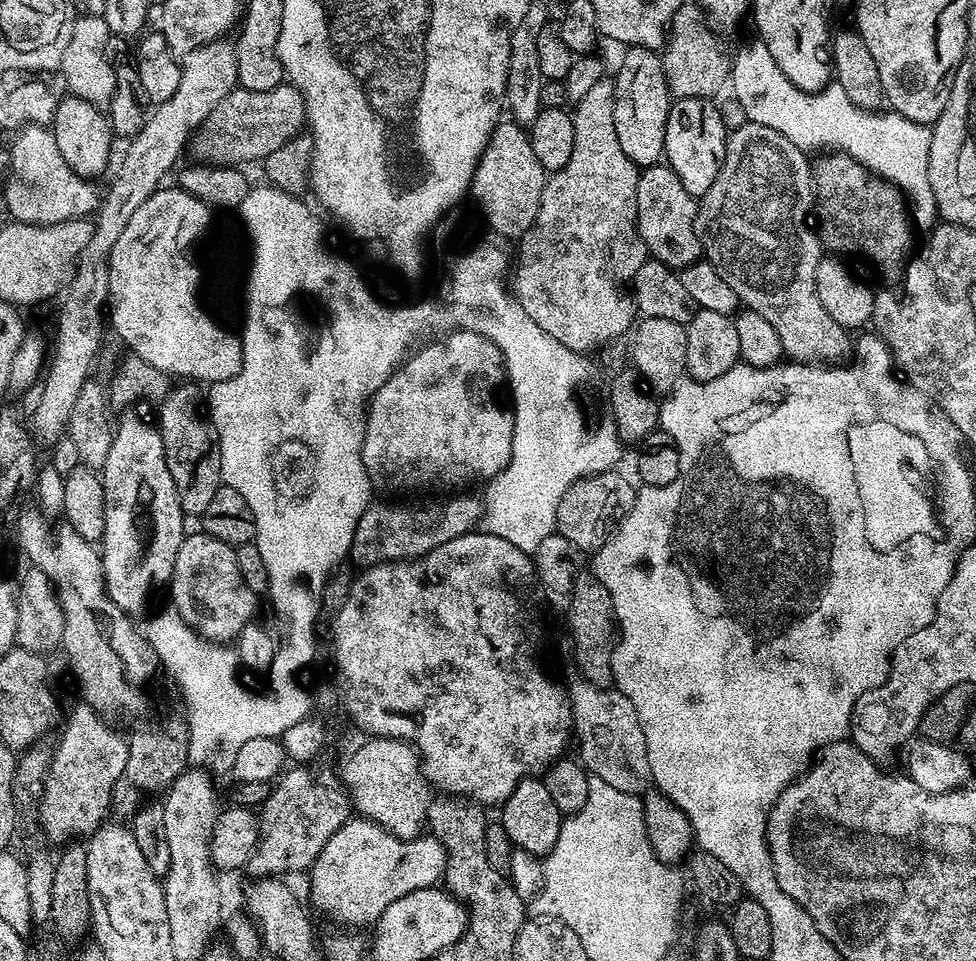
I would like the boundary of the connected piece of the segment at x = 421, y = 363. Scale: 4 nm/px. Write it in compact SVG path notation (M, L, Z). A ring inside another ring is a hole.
M459 331L443 338L436 338L431 341L429 348L424 348L416 357L403 361L399 370L393 371L391 378L384 383L376 393L366 409L366 419L364 421L364 445L362 446L362 458L364 459L364 469L368 471L368 477L377 485L385 484L388 488L456 488L452 490L464 490L467 484L476 484L479 480L488 482L492 477L510 462L511 456L511 436L512 436L512 416L500 405L500 400L496 395L506 384L506 373L504 371L504 359L494 346L482 334L477 332Z

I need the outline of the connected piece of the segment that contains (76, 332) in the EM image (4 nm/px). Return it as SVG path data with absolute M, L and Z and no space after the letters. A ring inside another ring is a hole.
M221 38L219 40L215 40L214 42L210 42L206 46L198 46L198 50L189 52L183 57L182 63L180 65L180 77L178 78L178 90L174 94L174 98L170 98L166 102L155 105L155 107L151 109L152 117L149 115L147 119L143 121L141 128L137 130L137 132L127 141L128 149L125 150L124 157L121 158L120 165L118 165L116 168L116 177L113 178L112 185L109 186L108 194L105 196L105 198L103 195L102 201L98 206L98 211L95 213L94 223L96 229L92 235L90 246L87 250L85 250L82 258L80 259L80 262L76 267L74 278L72 279L71 284L68 285L66 289L66 295L63 297L63 300L65 300L64 305L62 305L60 308L60 318L56 322L56 344L54 340L54 349L50 356L50 367L47 369L46 377L43 379L42 385L44 384L44 386L40 390L40 397L38 397L36 400L36 409L34 409L32 412L32 422L30 418L31 438L37 445L45 444L45 446L51 446L55 444L57 440L61 439L65 433L67 433L68 423L70 422L70 410L74 410L74 401L78 399L78 394L82 394L82 386L84 383L86 383L87 380L89 380L93 375L92 363L95 362L96 355L98 355L100 352L100 338L104 334L104 328L106 332L106 305L108 303L108 287L110 286L110 256L114 250L114 244L118 242L118 238L121 237L122 230L126 230L126 225L129 224L130 218L133 217L135 212L138 211L138 206L142 206L142 202L146 202L146 198L150 198L150 194L156 191L157 188L161 187L161 185L165 183L164 175L166 175L172 167L174 167L173 169L177 167L176 159L178 159L179 156L183 154L184 147L186 147L187 144L189 147L194 133L197 131L197 129L199 129L200 125L204 123L204 119L206 119L207 116L212 113L214 106L218 106L218 102L222 102L222 98L226 98L226 94L230 94L238 86L238 81L236 78L236 75L238 74L238 66L236 65L236 50L235 47L229 43L229 41L228 44L226 41L227 39Z

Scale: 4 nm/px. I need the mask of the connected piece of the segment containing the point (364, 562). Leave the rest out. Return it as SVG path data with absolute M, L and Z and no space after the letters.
M456 494L453 500L444 500L441 504L432 504L429 508L403 508L400 504L373 503L362 514L356 524L356 533L352 539L354 557L360 566L371 566L398 560L414 560L424 557L442 542L458 538L473 531L474 525L481 519L482 504L468 494Z

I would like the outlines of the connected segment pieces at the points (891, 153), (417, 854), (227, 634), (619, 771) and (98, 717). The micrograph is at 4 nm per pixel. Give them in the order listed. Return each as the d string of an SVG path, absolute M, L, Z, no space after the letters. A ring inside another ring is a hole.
M758 38L752 41L741 50L737 56L733 55L730 60L730 92L736 95L736 100L740 103L740 108L744 111L745 121L757 124L758 126L770 126L770 130L778 130L782 138L790 138L794 146L803 148L805 153L819 153L821 150L828 152L845 152L850 158L854 158L862 166L866 166L870 171L881 176L883 180L888 180L896 185L905 197L912 198L916 192L916 184L924 191L924 194L931 193L930 176L930 138L932 130L929 125L915 124L910 122L910 118L899 116L891 110L867 112L862 110L850 100L846 90L835 82L829 83L827 88L820 92L807 92L798 90L782 70L778 70L778 62L774 62L774 57L770 50Z
M349 818L312 863L311 907L333 916L340 926L360 930L363 924L375 925L386 906L398 902L402 894L439 885L447 861L444 847L431 834L403 840L373 820Z
M202 530L195 531L189 531L182 546L178 546L178 558L174 558L170 581L170 604L186 624L204 639L235 641L239 631L256 616L257 593L252 592L250 586L242 582L242 574L238 574L236 548Z
M587 678L579 679L572 685L569 683L566 691L572 706L574 740L580 743L580 764L616 790L644 794L647 788L653 787L653 782L646 734L634 710L634 702L630 702L630 698L623 696L619 690L599 688L599 683Z
M87 707L73 714L63 725L60 745L52 752L44 789L38 801L40 828L52 840L71 836L87 838L105 823L112 804L112 787L121 783L126 770L128 741L125 733L115 732L101 713Z

